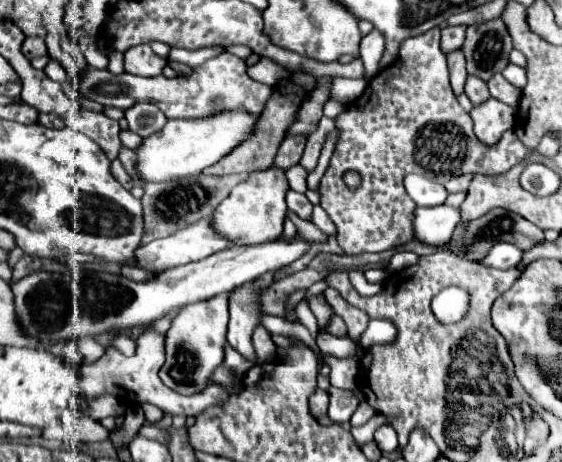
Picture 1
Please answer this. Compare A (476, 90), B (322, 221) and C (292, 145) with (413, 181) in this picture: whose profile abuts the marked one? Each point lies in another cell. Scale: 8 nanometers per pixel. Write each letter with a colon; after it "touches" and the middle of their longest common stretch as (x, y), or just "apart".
A: apart
B: apart
C: apart

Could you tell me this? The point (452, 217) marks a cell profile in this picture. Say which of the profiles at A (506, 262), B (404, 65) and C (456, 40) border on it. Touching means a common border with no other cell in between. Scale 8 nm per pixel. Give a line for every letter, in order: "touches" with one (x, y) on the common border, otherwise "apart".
A: apart
B: touches (413, 223)
C: apart

